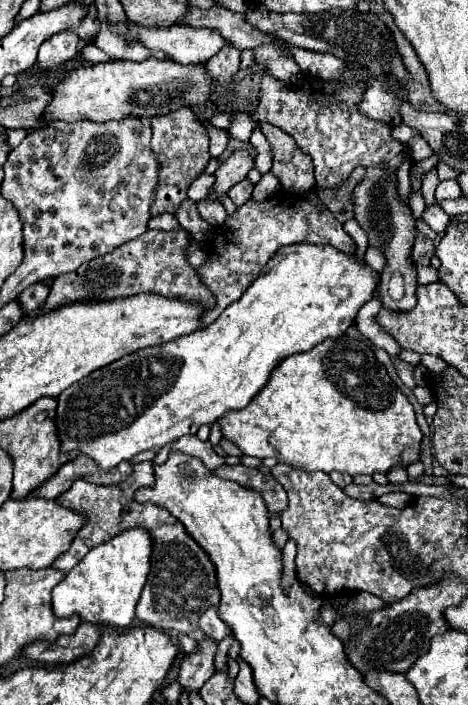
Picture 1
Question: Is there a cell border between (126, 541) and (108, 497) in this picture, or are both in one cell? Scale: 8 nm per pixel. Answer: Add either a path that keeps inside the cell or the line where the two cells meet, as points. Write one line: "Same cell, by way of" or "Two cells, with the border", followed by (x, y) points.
Two cells, with the border (77, 565), (99, 544), (108, 542), (111, 538), (125, 530), (143, 528), (143, 530), (151, 534), (152, 557), (150, 557), (149, 575), (141, 594)

